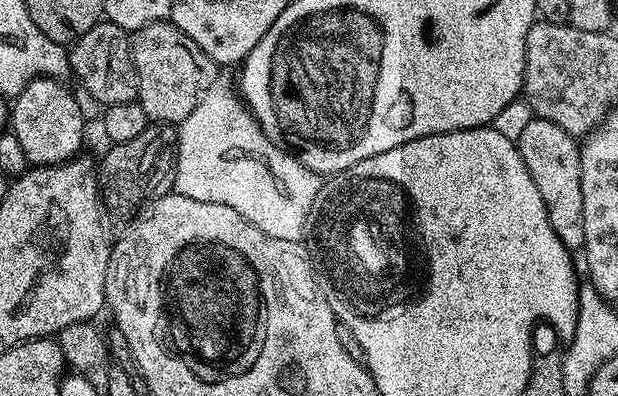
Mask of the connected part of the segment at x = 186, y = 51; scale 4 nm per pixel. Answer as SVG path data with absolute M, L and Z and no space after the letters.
M148 24L132 33L131 39L135 70L139 74L136 100L141 103L152 123L181 125L187 114L195 110L208 88L218 83L219 66L173 24Z

